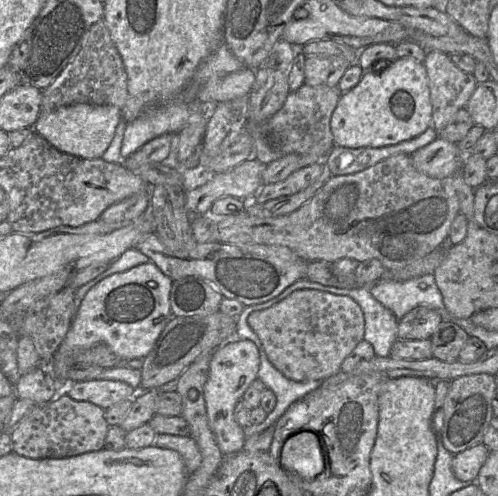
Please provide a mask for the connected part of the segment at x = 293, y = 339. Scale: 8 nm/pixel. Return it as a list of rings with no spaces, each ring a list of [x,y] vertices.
[[[297,290],[268,309],[248,317],[270,363],[296,382],[323,381],[341,370],[344,359],[364,339],[364,315],[349,296],[319,290]]]

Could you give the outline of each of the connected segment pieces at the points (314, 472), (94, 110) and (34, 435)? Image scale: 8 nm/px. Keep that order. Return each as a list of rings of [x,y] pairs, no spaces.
[[[302,431],[289,437],[282,448],[281,466],[287,473],[296,473],[311,480],[325,469],[319,436]]]
[[[79,103],[41,112],[33,130],[63,153],[96,159],[101,158],[109,147],[121,119],[121,109],[116,106]]]
[[[61,392],[50,402],[36,405],[8,432],[13,453],[30,459],[44,459],[72,457],[103,449],[108,428],[101,407],[74,400]]]

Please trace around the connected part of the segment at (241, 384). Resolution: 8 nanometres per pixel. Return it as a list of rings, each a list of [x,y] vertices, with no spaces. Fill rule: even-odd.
[[[234,338],[212,354],[208,378],[204,386],[204,400],[209,427],[223,456],[233,455],[243,450],[244,428],[236,422],[234,409],[250,384],[257,378],[259,365],[258,349],[250,340]]]

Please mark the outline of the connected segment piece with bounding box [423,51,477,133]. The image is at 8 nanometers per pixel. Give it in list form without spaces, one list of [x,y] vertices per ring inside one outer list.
[[[441,51],[426,53],[423,65],[427,72],[432,105],[431,127],[439,133],[461,108],[465,108],[477,82],[473,74],[461,71]]]

